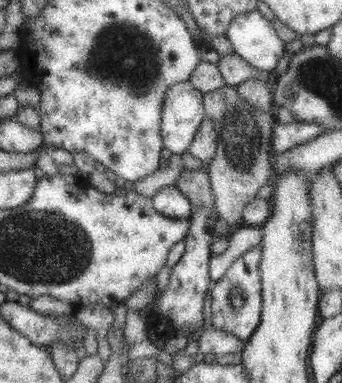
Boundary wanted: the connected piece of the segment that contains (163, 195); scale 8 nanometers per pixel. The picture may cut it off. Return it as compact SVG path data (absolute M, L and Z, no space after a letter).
M170 185L160 190L154 197L155 207L164 216L178 220L186 220L193 217L196 205L190 200L183 190L177 185Z

